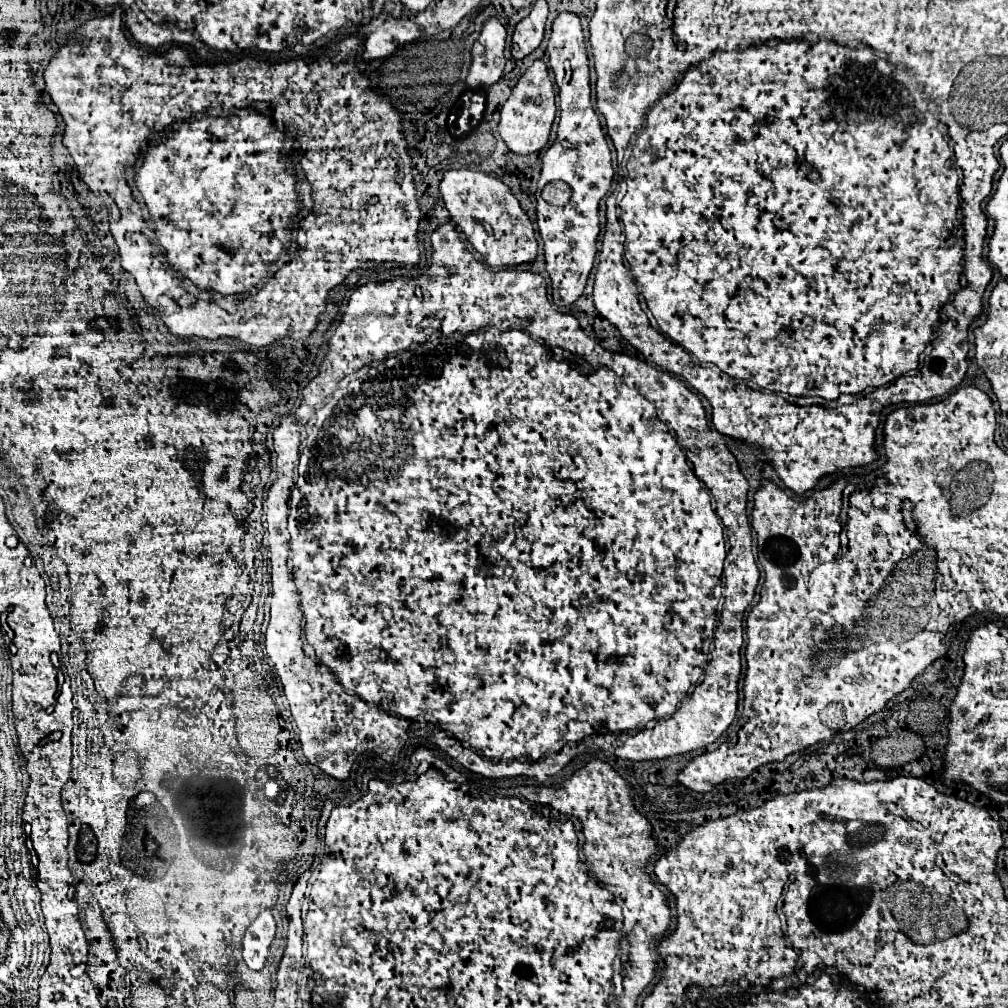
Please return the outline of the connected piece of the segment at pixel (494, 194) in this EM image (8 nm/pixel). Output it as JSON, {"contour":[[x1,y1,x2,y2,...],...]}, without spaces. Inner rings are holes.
{"contour":[[450,170,440,182,440,192,444,196,446,208,452,214,452,220,460,230,464,230,466,240,488,266,506,268,536,260,538,242,534,238,532,222,504,182,482,172],[514,230,518,230,518,234]]}

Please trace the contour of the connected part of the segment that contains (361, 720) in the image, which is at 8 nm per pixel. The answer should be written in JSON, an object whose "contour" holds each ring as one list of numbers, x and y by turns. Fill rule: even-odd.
{"contour":[[440,224,440,230,432,232,432,246,434,246,432,266,426,270,424,276,420,276,420,278,402,278,402,280,396,280,396,286,392,286,392,288,390,288,388,282,384,282,384,284,368,282,366,286,360,286,358,290,354,290,354,294,352,294,352,298,350,298,350,302,348,302,348,306,346,306,346,312,344,312,344,316,342,316,342,320,340,320,340,324,338,324,338,328,336,328,336,332,334,332,334,336,332,336,332,340,330,340,330,352,328,352,328,356,324,358,322,366,320,366,320,374,318,374,314,380,310,380,310,384,302,391,303,401,295,412,295,414,312,414,313,416,315,409,306,404,306,395,320,395,324,398,334,393,326,400,326,406,324,406,322,410,318,410,318,414,316,414,316,416,318,416,318,418,316,418,316,424,314,424,314,428,312,428,310,434,308,434,308,442,306,442,306,448,302,450,302,456,300,456,299,453,299,446,302,439,307,434,306,427,305,425,299,424,294,414,284,417,278,428,275,428,273,431,273,447,274,451,277,453,277,473,282,474,282,472,280,472,280,468,282,468,282,470,286,470,288,474,295,474,294,470,298,464,298,478,296,478,296,488,294,488,294,500,298,500,298,504,290,504,290,516,282,518,282,522,280,522,280,518,268,516,268,510,262,512,262,514,264,514,264,524,270,524,270,526,268,526,268,542,272,544,272,560,274,560,270,576,272,576,274,590,276,590,276,594,278,594,278,596,276,596,276,594,270,596,272,626,268,626,268,632,264,634,264,646,268,646,268,658,272,658,272,670,274,670,274,672,272,672,272,676,274,676,274,698,278,698,278,708,288,708,290,714,292,714,292,718,296,720,304,756,306,756,314,766,318,766,322,772,326,772,328,776,332,776,332,778,336,778,336,780,345,780,350,776,351,767,356,760,356,756,360,756,360,754,364,754,364,752,374,752,374,754,378,754,378,756,384,756,384,754,386,754,388,758,394,758,396,752,400,754,400,750,404,748,404,742,412,736,412,726,410,726,408,720,414,720,414,718,426,718,426,722,430,722,430,724,434,724,434,726,440,726,442,730,446,730,446,732,450,732,454,738,458,738,460,742,464,742,464,744,468,744,470,748,474,748,478,754,468,754,468,746,460,744,460,750,454,750,454,760,458,760,464,768,468,768,470,772,476,772,476,774,480,774,480,754,486,756,486,758,494,758,494,760,500,760,500,758,538,760,538,758,542,758,544,754,552,754,552,752,556,752,556,750,562,750,568,742,580,742,580,740,586,738,586,736,602,734,602,732,628,732,628,734,608,734,608,736,606,736,604,750,610,750,610,752,616,754,618,758,636,760,636,762,640,762,640,760,662,760,662,758,670,758,670,756,676,756,676,754,686,754,686,752,690,752,690,750,706,748,708,744,712,744,714,740,718,740,718,738,726,732,726,728,732,724,732,720,734,720,734,716,736,716,736,708,738,708,738,678,740,678,740,648,742,648,742,618,744,618,744,610,750,606,750,602,752,602,752,598,754,598,754,592,756,592,756,586,758,586,758,578,760,578,758,566,756,566,754,556,752,556,752,544,750,544,750,542,752,542,752,534,750,534,750,522,748,522,748,514,746,514,746,502,748,502,746,496,748,496,748,488,750,488,750,486,748,486,746,476,740,472,736,458,734,458,732,452,726,448,726,444,724,444,724,440,722,440,722,434,718,434,716,430,711,430,710,424,708,420,706,420,706,412,704,412,704,408,702,408,702,404,700,404,700,398,698,398,680,378,676,378,676,376,672,376,672,374,668,374,668,372,664,372,664,370,660,370,660,368,656,368,656,366,652,366,652,364,648,364,648,362,642,362,642,360,632,358,632,356,616,354,616,352,606,350,599,344,596,344,592,338,588,338,588,336,582,332,582,328,580,328,580,324,578,324,578,320,576,320,574,316,558,312,558,310,548,302,548,298,544,296,544,278,542,278,542,276,532,274,532,272,528,272,528,270,514,270,514,268,512,268,512,270,500,270,500,272,494,270,494,272,492,272,490,268,486,268,482,262,478,262,478,260,470,254,470,250,466,248,466,244,462,242,460,234,456,232,456,228,454,228,452,224],[434,334,448,336,448,338,428,340,428,338,434,336],[548,346,550,346,550,348,562,348,562,350,566,350,566,352,570,352,570,354,574,354,574,356,556,354,556,350,548,350],[388,356,396,356,396,370,386,370,384,358,388,358],[576,356,580,356,580,358,584,360,588,358,590,364,592,364,592,362,599,362,598,367,603,368,592,368,588,362,580,362,580,358,576,358],[676,439,682,445,682,448,686,448,686,456,688,456,688,460,694,464,694,470,690,468,690,464,688,464,688,460,686,460,686,456,684,456,682,448,678,446],[690,446,698,446,700,452,698,452,698,454,692,454,692,452,688,450],[696,476,706,484,706,488,708,488,710,494,714,496,714,500,716,500,716,512,718,512,718,514,712,510,708,490,704,488,704,484,702,484],[720,520,722,520,722,524,724,524,726,538,728,538,728,544,730,544,728,556,726,556,726,546,724,546,724,534,722,534,722,524,720,524],[722,584,724,584,724,606,722,606,722,612,718,614,720,618,718,618,718,626,716,626,716,634,714,634,716,610,718,610,718,602,720,602,720,596,722,596],[290,592,292,592,292,602,294,602,294,598,296,598,296,604,294,604,294,606,284,604,284,598,290,600],[712,638,714,638,714,652,712,652,712,658,710,658,710,662,708,662,708,652,710,652,710,642,712,642],[702,674,704,674,704,680,696,686,696,690,692,692,692,696,684,698,684,696,688,694,688,690,698,682,698,678,700,678],[664,716,670,716,668,720,662,720,664,724,658,726,658,722,656,722,652,730,644,728,648,722,660,720,660,718,664,718]]}

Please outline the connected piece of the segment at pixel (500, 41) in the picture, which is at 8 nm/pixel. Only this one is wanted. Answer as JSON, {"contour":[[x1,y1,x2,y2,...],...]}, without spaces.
{"contour":[[496,18,486,20,482,34,472,50,472,68,466,78,468,88,478,90,500,82,506,64,504,46,506,46,506,28]]}

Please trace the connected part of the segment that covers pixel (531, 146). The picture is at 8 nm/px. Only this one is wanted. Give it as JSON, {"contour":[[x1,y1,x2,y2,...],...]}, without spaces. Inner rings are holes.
{"contour":[[536,60,524,76,518,80,514,86,508,102,500,110,500,122,498,122,498,132,502,140,506,142,508,150,520,156,532,154,542,150,548,144,552,122,556,116,556,104,554,104,554,86,548,78,548,68,542,60]]}

